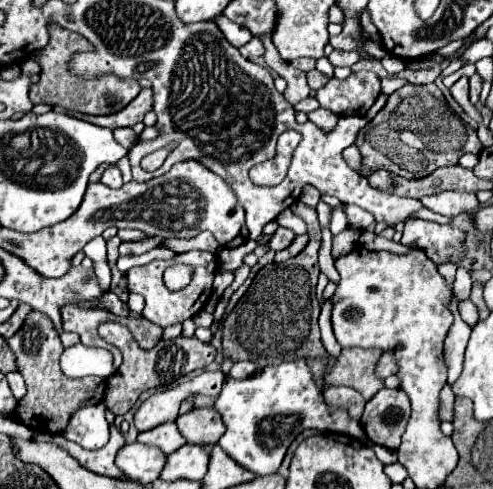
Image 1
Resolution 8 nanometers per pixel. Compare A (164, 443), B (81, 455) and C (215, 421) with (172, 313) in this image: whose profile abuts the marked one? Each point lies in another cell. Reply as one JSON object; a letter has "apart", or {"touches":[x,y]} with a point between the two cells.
{"A":"apart","B":"apart","C":"apart"}

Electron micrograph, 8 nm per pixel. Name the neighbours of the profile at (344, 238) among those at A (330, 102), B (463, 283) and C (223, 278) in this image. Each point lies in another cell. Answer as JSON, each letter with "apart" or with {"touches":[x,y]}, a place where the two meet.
{"A":"apart","B":"apart","C":"apart"}

